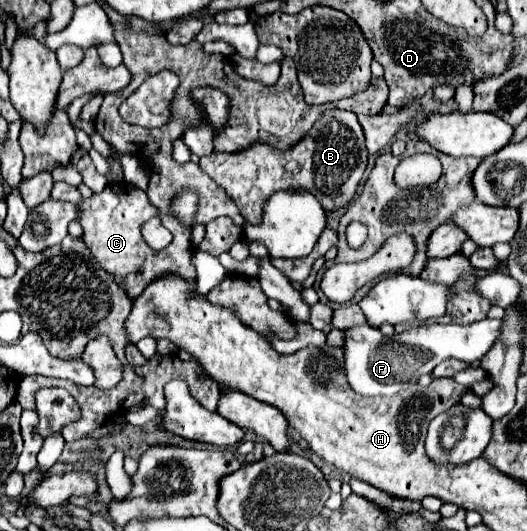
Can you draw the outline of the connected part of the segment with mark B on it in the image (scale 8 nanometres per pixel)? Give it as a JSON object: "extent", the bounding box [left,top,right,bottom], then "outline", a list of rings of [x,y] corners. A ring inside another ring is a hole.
{"extent":[198,109,368,225],"outline":[[[326,109],[322,113],[322,117],[312,125],[312,129],[294,147],[290,147],[286,151],[280,151],[280,149],[276,149],[268,143],[254,143],[248,149],[238,151],[238,153],[212,153],[208,157],[200,157],[198,165],[236,203],[236,207],[240,209],[240,215],[244,217],[244,221],[250,223],[250,225],[256,225],[262,219],[264,199],[268,199],[268,195],[272,195],[274,191],[284,191],[284,189],[310,191],[312,195],[318,197],[318,201],[322,203],[326,213],[346,207],[352,201],[352,197],[356,195],[358,183],[364,177],[366,165],[368,165],[368,149],[364,145],[362,127],[360,127],[354,113],[340,111],[340,109]]]}

